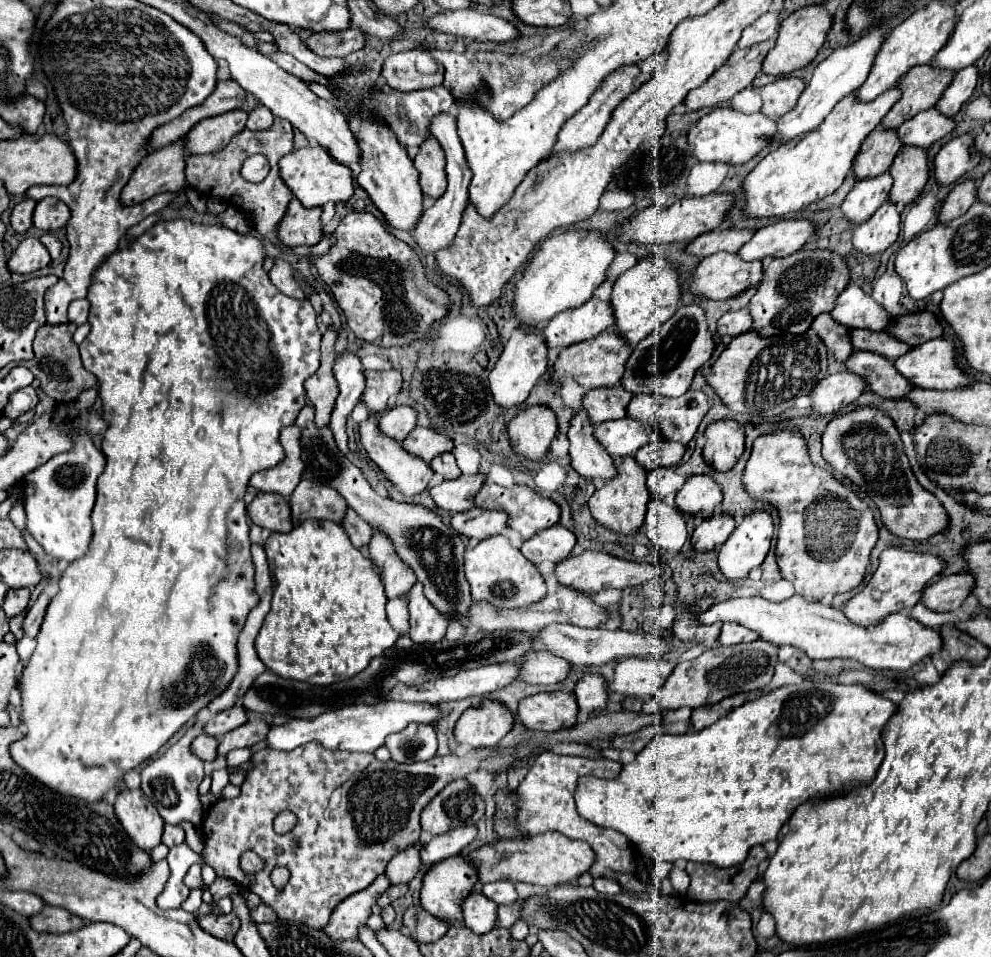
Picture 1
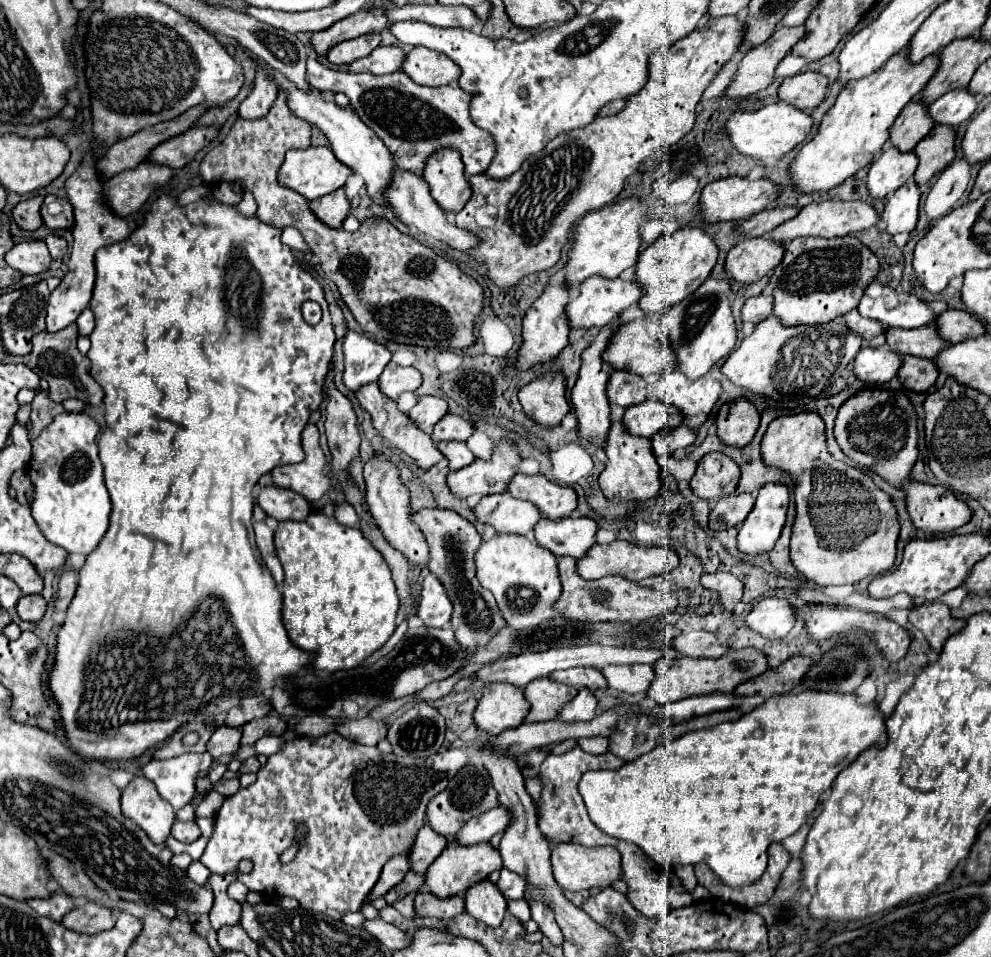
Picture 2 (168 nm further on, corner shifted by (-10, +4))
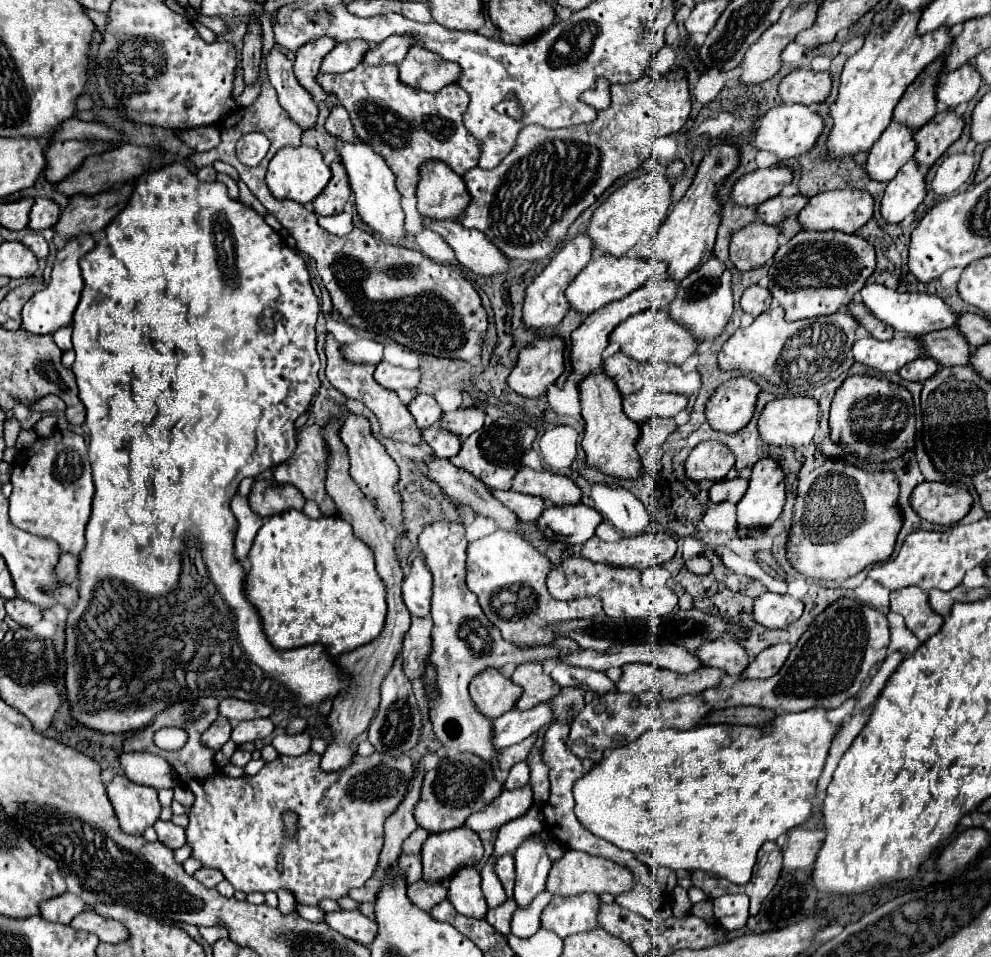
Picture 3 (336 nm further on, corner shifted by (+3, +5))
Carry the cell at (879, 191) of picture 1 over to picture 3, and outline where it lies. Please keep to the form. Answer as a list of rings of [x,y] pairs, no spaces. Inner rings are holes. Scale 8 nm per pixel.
[[[891,122],[881,138],[873,144],[867,158],[867,172],[873,180],[889,182],[915,154],[913,130],[905,124]]]

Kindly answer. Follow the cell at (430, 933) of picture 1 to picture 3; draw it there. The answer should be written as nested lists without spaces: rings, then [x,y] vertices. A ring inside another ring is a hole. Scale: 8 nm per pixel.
[[[417,880],[415,884],[407,886],[407,896],[411,898],[413,904],[417,904],[421,910],[431,910],[435,904],[439,904],[443,898],[447,898],[447,888],[443,882],[427,882],[427,880]]]

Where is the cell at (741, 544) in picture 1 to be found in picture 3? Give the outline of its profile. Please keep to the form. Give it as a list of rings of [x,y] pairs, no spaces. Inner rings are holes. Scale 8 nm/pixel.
[[[761,458],[753,466],[749,488],[737,504],[737,524],[769,526],[783,512],[785,474],[775,458]]]

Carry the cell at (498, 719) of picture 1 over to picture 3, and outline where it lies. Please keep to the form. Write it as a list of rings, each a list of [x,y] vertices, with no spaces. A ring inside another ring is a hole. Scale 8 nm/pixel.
[[[485,668],[471,680],[469,694],[479,712],[493,720],[515,706],[521,688],[511,678],[505,678],[497,668]]]

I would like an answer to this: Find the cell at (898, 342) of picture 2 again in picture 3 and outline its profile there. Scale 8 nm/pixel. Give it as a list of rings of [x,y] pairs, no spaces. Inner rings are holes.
[[[959,328],[931,332],[927,336],[921,336],[921,340],[925,344],[925,356],[937,360],[939,364],[943,366],[969,364],[971,346],[967,344],[967,338],[959,332]]]

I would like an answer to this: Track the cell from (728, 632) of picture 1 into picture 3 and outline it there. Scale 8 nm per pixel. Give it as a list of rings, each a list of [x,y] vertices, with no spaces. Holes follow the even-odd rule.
[[[765,592],[755,600],[755,622],[769,630],[779,630],[795,622],[803,614],[803,600],[791,594]]]

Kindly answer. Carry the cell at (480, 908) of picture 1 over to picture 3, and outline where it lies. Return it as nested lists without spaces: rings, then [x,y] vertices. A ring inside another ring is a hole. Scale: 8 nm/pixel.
[[[473,866],[459,868],[449,878],[449,902],[463,916],[483,918],[487,912],[487,904],[481,892],[481,874]]]

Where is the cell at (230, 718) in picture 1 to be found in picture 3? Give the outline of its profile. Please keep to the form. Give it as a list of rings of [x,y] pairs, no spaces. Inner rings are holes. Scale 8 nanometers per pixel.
[[[223,698],[219,704],[219,714],[231,722],[241,722],[241,720],[253,720],[253,718],[269,718],[273,714],[273,708],[257,704],[257,702]]]

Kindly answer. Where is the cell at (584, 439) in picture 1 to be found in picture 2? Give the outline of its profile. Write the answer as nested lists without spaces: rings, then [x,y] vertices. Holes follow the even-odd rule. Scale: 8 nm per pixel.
[[[614,321],[614,325],[606,331],[602,331],[596,341],[582,353],[582,369],[580,369],[580,377],[572,389],[572,405],[574,405],[574,411],[576,411],[576,419],[578,419],[578,435],[582,441],[588,441],[588,443],[596,443],[596,445],[602,445],[608,437],[608,431],[612,427],[612,421],[610,421],[610,405],[608,405],[608,397],[606,397],[606,381],[608,381],[608,371],[610,371],[610,365],[606,365],[602,361],[602,351],[606,349],[608,345],[608,339],[612,337],[614,329],[618,327],[620,321]]]

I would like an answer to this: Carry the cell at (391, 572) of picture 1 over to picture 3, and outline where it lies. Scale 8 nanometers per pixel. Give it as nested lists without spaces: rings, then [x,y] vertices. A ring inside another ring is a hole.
[[[347,412],[347,416],[343,418],[343,426],[339,430],[339,438],[347,448],[347,456],[349,456],[349,474],[355,482],[359,482],[361,490],[365,494],[373,494],[377,508],[381,512],[381,518],[393,526],[393,530],[397,532],[397,536],[403,534],[403,510],[401,510],[401,496],[395,492],[395,484],[399,480],[399,468],[393,462],[393,458],[385,452],[385,446],[371,434],[371,424],[365,416]]]

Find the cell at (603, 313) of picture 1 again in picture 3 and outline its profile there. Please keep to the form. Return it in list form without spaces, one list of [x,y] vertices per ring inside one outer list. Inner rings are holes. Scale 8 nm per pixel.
[[[595,254],[591,258],[591,262],[569,284],[569,288],[565,290],[565,296],[571,304],[571,308],[575,308],[577,312],[583,312],[583,314],[591,314],[597,308],[631,294],[633,290],[643,286],[651,276],[655,276],[655,274],[663,276],[665,272],[667,272],[665,262],[655,262],[655,260],[645,260],[645,258],[629,258],[629,256],[615,258],[615,256]]]

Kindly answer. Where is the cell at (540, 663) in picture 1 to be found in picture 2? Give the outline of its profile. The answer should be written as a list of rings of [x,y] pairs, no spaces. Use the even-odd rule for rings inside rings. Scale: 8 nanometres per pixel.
[[[572,667],[566,671],[556,671],[548,675],[550,679],[554,679],[556,683],[564,683],[564,685],[582,685],[588,689],[604,689],[606,687],[606,679],[600,671],[596,669],[588,669],[588,667]]]

